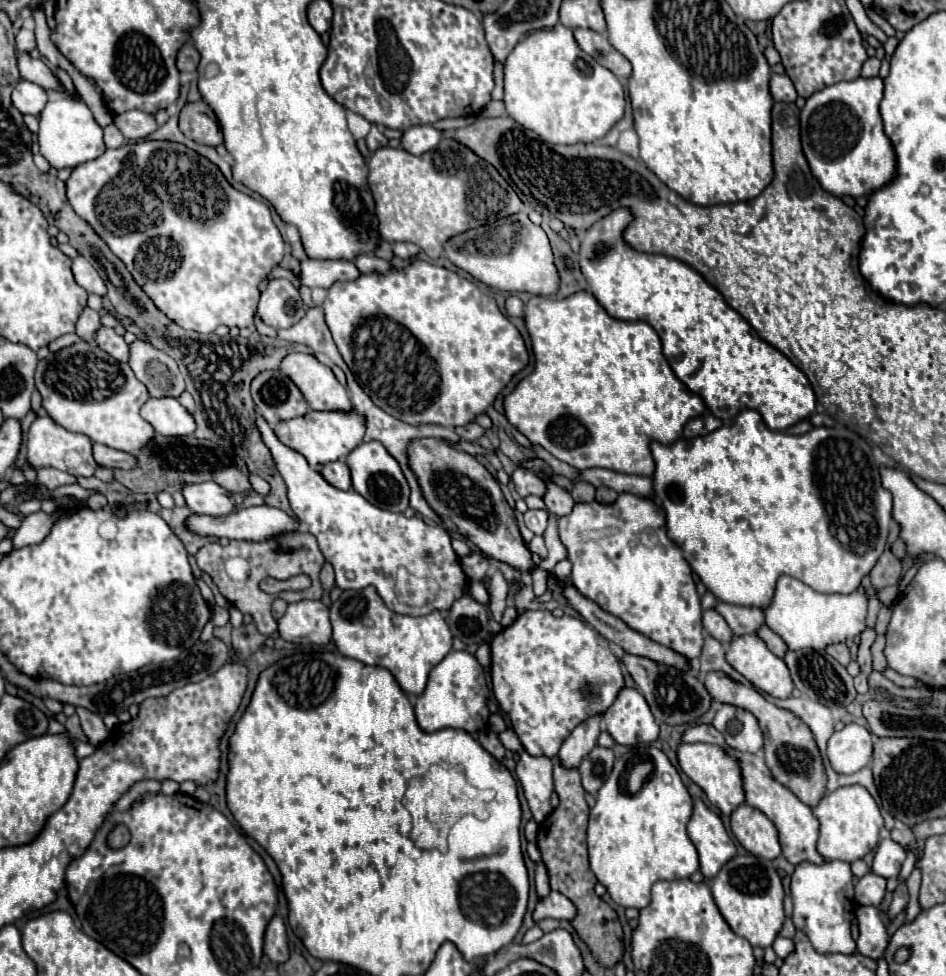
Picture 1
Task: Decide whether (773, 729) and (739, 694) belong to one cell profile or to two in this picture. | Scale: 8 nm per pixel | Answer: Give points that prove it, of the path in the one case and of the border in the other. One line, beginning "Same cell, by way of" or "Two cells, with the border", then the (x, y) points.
Same cell, by way of (773, 727)

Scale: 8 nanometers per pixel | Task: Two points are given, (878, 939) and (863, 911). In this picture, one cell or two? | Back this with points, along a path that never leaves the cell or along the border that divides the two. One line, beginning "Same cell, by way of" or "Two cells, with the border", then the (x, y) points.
Same cell, by way of (866, 932)

